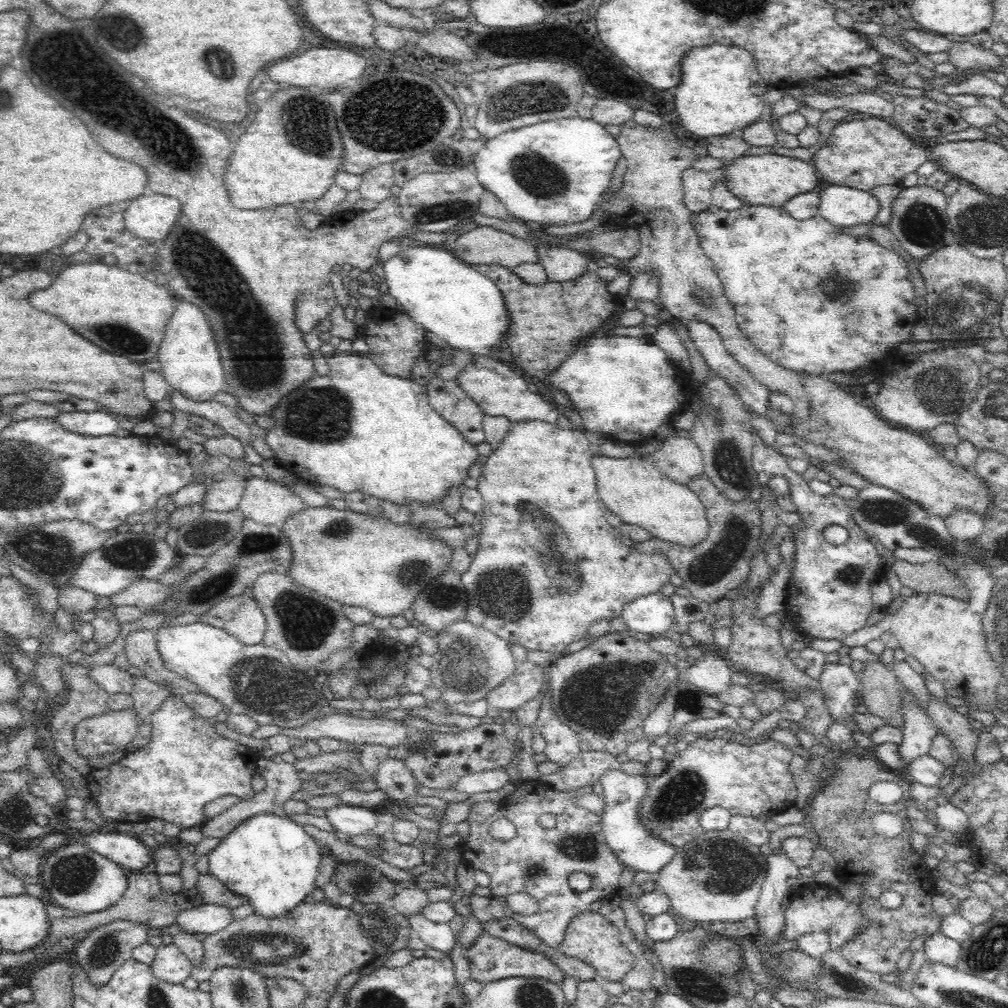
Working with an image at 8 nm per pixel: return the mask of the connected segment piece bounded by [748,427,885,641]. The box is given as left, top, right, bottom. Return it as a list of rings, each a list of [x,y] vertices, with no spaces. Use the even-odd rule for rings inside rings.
[[[754,427],[748,428],[748,431],[754,439],[751,461],[753,469],[757,472],[757,479],[761,483],[766,483],[772,476],[784,476],[789,483],[795,512],[800,522],[804,523],[794,538],[793,568],[785,602],[786,616],[798,634],[807,633],[811,638],[834,638],[843,641],[868,624],[868,614],[875,607],[870,599],[870,584],[883,578],[885,574],[884,570],[881,570],[881,560],[876,548],[869,536],[850,517],[848,505],[843,498],[833,494],[816,494],[801,474],[797,474],[786,465],[782,453],[764,444]],[[831,524],[840,524],[847,529],[849,539],[845,544],[834,545],[824,539],[822,529]]]

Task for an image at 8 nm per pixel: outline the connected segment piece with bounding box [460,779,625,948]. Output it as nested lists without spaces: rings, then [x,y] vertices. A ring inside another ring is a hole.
[[[521,779],[514,791],[501,800],[493,816],[468,816],[470,836],[460,845],[462,860],[475,870],[484,870],[490,875],[488,888],[491,895],[502,902],[505,916],[516,917],[520,924],[531,928],[544,944],[552,948],[562,944],[568,923],[577,914],[586,911],[592,902],[622,894],[618,881],[625,866],[608,846],[600,827],[601,817],[576,803],[579,798],[592,793],[592,784],[582,788],[556,790],[539,779]],[[545,813],[556,817],[554,828],[542,828],[539,818]],[[501,818],[516,825],[518,834],[514,840],[501,842],[490,836],[490,824]],[[573,872],[584,872],[592,878],[592,884],[586,892],[574,894],[574,890],[568,886],[569,874]],[[516,892],[533,896],[540,910],[528,916],[517,915],[506,904],[506,896]]]

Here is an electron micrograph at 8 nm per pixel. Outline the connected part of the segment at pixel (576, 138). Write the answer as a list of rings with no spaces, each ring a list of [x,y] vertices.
[[[575,114],[546,122],[537,122],[504,132],[494,138],[483,139],[483,144],[473,156],[479,183],[494,194],[516,218],[536,225],[564,226],[586,222],[609,188],[612,170],[622,165],[622,156],[616,137],[610,135],[599,122]]]

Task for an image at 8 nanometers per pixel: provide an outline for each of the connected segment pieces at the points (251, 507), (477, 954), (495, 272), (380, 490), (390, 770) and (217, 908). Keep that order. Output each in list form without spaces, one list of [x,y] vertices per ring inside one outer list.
[[[250,477],[246,481],[246,490],[239,502],[239,509],[246,519],[258,524],[280,527],[295,514],[308,508],[300,497],[279,483]]]
[[[488,933],[480,934],[476,942],[468,946],[465,953],[470,966],[471,978],[485,984],[508,977],[538,977],[547,978],[550,982],[559,984],[567,976],[558,966],[555,966],[546,955],[522,949],[520,946],[510,944],[500,938],[490,936]]]
[[[480,265],[473,266],[476,272],[484,274],[490,278],[500,289],[506,311],[508,311],[508,321],[510,321],[509,332],[501,339],[501,352],[508,355],[508,361],[519,372],[523,372],[526,376],[538,378],[538,380],[546,379],[550,372],[554,372],[560,363],[568,356],[572,355],[581,344],[587,341],[586,336],[592,336],[594,332],[598,332],[598,328],[621,309],[622,298],[613,296],[606,289],[607,282],[602,280],[594,272],[586,272],[584,276],[578,276],[566,282],[566,286],[582,286],[582,294],[572,294],[564,290],[564,284],[560,282],[548,282],[542,286],[530,285],[522,281],[514,272],[504,266],[498,265]]]
[[[335,350],[331,357],[326,358],[326,361],[329,366],[328,374],[323,377],[314,376],[308,378],[306,382],[302,382],[292,392],[284,394],[284,398],[280,398],[276,402],[276,406],[270,410],[270,414],[268,414],[274,424],[271,429],[266,430],[264,439],[266,444],[274,451],[274,458],[278,464],[281,464],[293,474],[297,474],[299,478],[304,478],[310,483],[331,486],[343,494],[362,491],[362,493],[372,495],[372,497],[399,503],[400,506],[404,504],[408,505],[410,502],[414,502],[414,500],[419,500],[424,504],[428,504],[428,502],[441,502],[440,499],[449,488],[460,488],[463,485],[463,480],[468,477],[468,468],[470,468],[473,462],[476,462],[478,452],[475,445],[466,441],[453,424],[450,424],[450,422],[431,407],[424,385],[420,385],[412,378],[405,379],[384,374],[378,368],[378,365],[374,364],[374,361],[370,361],[366,355],[360,355],[355,352]]]
[[[392,756],[378,764],[374,780],[378,789],[387,794],[389,801],[402,803],[407,798],[415,798],[417,779],[400,760]]]
[[[204,903],[196,908],[183,910],[175,918],[175,923],[190,934],[214,934],[236,920],[232,909],[222,904]]]

